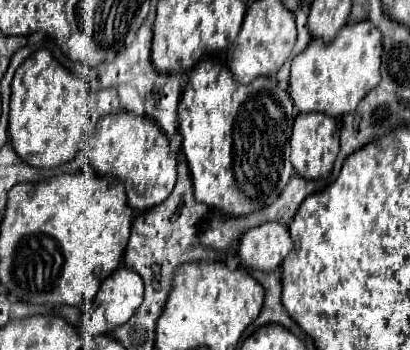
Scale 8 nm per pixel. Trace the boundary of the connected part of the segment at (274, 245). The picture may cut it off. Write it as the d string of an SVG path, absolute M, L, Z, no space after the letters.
M267 223L251 227L243 233L239 257L243 265L249 265L253 269L275 271L291 249L293 241L287 225Z

